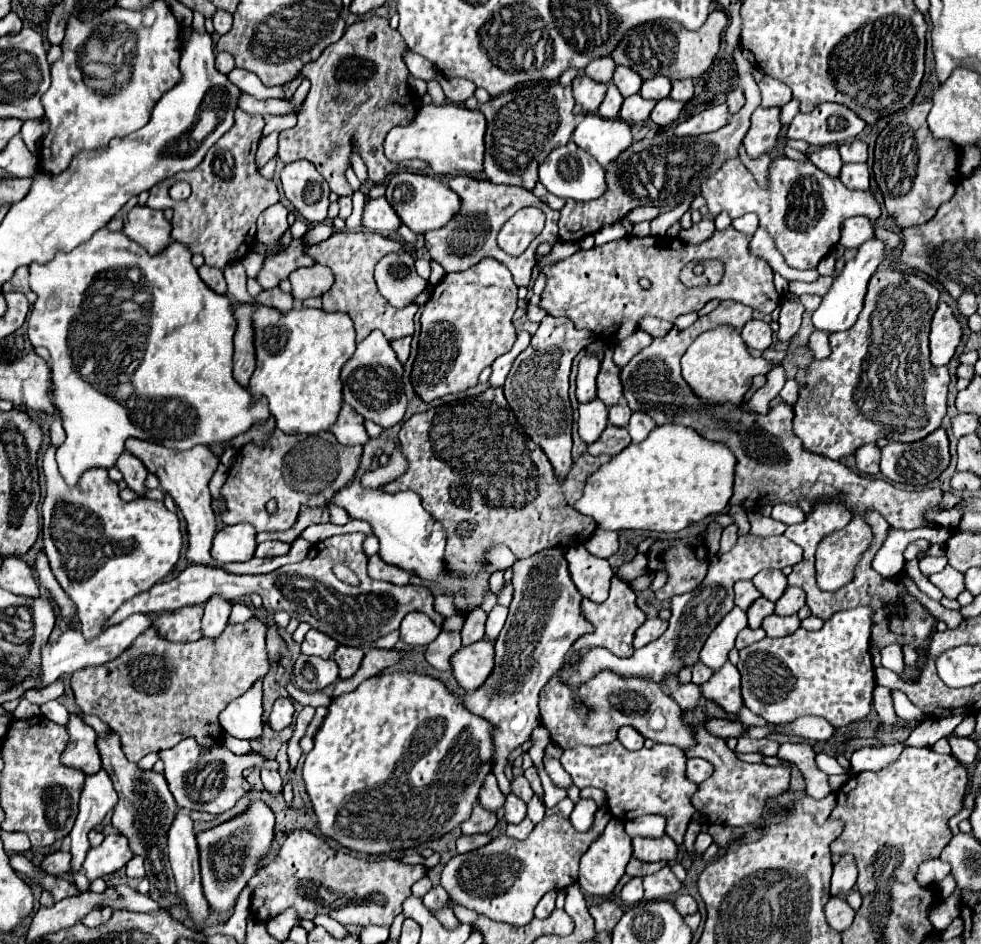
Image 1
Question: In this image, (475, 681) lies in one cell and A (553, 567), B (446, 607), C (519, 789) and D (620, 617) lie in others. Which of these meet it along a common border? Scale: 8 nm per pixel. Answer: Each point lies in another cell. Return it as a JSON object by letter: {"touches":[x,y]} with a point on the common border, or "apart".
{"A":{"touches":[489,674]},"B":"apart","C":"apart","D":"apart"}

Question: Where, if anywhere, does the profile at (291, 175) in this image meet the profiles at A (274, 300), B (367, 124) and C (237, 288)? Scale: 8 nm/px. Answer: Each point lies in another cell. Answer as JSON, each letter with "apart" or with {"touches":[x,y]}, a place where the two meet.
{"A":"apart","B":{"touches":[315,169]},"C":"apart"}

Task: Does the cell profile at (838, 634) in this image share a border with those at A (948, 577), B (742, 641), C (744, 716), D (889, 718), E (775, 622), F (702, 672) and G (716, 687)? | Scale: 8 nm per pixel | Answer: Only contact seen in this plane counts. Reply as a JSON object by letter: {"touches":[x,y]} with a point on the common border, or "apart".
{"A":"apart","B":{"touches":[752,643]},"C":{"touches":[760,715]},"D":{"touches":[872,693]},"E":{"touches":[784,635]},"F":"apart","G":{"touches":[740,685]}}

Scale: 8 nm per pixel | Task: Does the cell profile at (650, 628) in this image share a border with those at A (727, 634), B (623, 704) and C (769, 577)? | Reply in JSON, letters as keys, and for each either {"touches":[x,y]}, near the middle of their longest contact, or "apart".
{"A":"apart","B":"apart","C":{"touches":[655,639]}}

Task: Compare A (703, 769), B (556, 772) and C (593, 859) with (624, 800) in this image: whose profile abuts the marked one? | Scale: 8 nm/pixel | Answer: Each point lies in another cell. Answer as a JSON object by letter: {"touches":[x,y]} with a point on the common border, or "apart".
{"A":{"touches":[687,774]},"B":{"touches":[565,770]},"C":{"touches":[618,819]}}

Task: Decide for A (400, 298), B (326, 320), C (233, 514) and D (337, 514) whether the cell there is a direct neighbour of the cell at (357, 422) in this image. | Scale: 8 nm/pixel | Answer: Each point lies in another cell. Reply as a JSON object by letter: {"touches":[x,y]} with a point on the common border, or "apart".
{"A":"apart","B":{"touches":[337,417]},"C":{"touches":[342,443]},"D":"apart"}

